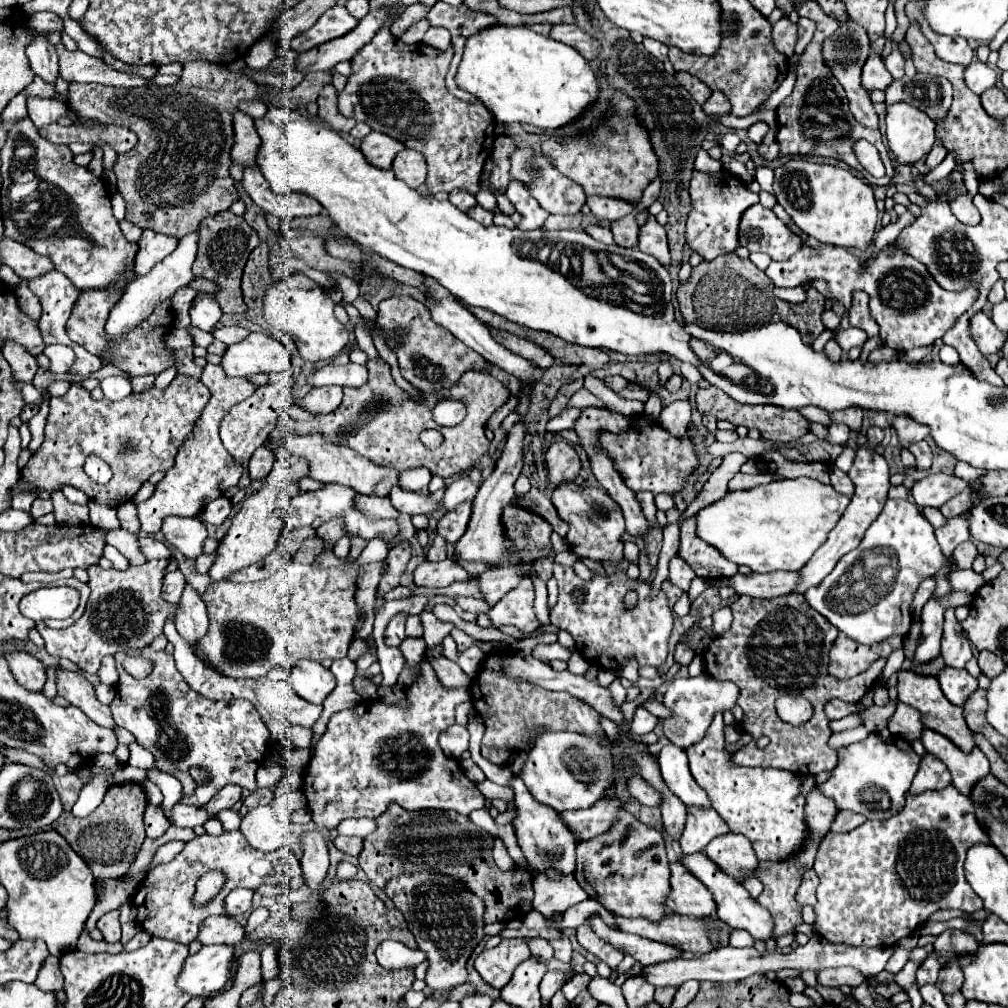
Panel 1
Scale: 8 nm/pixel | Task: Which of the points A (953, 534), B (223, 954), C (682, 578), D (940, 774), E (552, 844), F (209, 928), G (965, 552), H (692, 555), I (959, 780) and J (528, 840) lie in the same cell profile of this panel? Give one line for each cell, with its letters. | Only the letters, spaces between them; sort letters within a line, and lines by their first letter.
A
B
C
D
E J
F
G
H
I

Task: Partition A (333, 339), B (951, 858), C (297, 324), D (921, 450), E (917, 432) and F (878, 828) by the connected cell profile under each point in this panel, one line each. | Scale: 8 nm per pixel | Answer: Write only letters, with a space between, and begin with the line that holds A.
A C
B F
D
E

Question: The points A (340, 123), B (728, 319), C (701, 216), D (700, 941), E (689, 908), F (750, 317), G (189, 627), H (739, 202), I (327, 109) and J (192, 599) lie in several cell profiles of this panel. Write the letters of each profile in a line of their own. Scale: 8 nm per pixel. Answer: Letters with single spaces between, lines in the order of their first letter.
A I
B F
C H
D
E
G J

